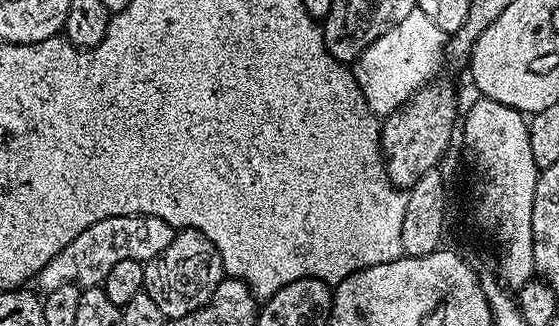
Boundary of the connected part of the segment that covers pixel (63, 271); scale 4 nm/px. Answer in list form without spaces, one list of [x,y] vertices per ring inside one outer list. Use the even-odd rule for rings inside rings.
[[[116,216],[115,218],[103,218],[96,220],[79,238],[72,240],[67,247],[59,250],[47,266],[37,273],[35,284],[42,293],[48,294],[59,290],[64,284],[75,284],[82,289],[96,288],[104,285],[107,274],[118,262],[128,260],[147,261],[163,254],[167,246],[171,246],[175,235],[175,229],[163,218],[154,216]]]

